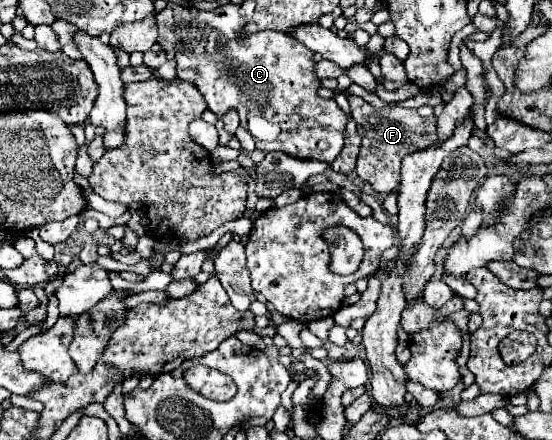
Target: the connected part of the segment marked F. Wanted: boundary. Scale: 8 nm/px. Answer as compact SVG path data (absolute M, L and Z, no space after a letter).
M354 94L348 96L348 102L352 108L352 118L358 124L358 134L362 138L356 174L362 180L370 182L376 192L390 194L398 190L402 158L412 150L424 150L426 146L432 146L436 142L436 118L434 116L422 118L416 114L416 110L408 110L408 108L378 110Z

